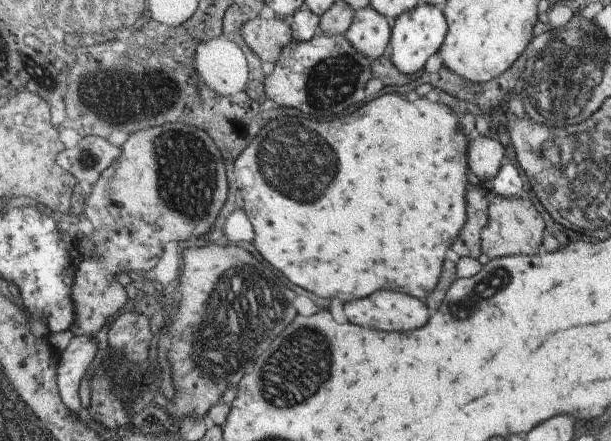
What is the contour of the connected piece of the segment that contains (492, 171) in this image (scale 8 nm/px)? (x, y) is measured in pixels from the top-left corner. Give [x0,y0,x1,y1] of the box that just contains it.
[470,137,505,185]

